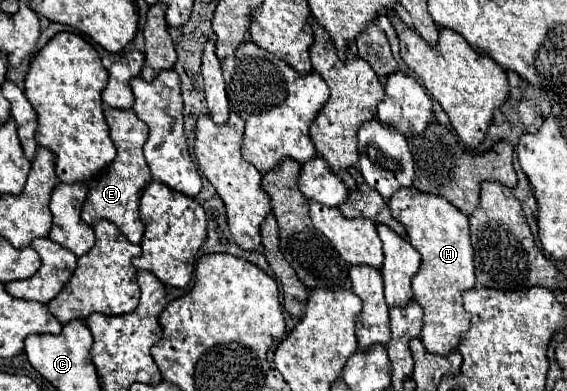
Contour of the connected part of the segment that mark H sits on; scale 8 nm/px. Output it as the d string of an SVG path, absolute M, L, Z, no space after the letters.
M412 188L398 190L388 204L392 216L406 226L408 242L422 256L420 270L412 278L414 300L424 310L424 328L420 340L428 352L446 356L448 352L458 350L460 338L464 336L470 322L470 314L462 308L462 292L476 286L468 216L458 212L456 206L452 206L446 198L420 194Z

